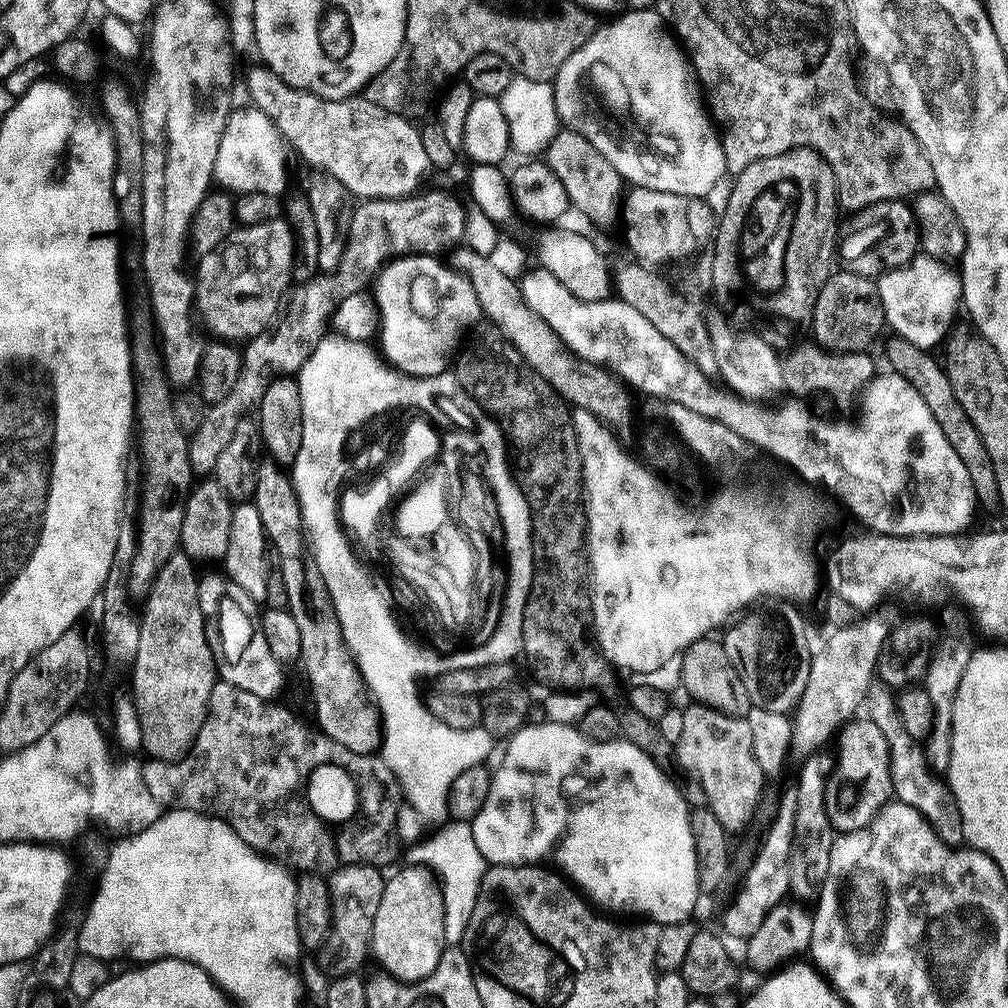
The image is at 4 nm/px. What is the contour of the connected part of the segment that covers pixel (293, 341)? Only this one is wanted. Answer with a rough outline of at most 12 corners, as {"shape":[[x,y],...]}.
{"shape":[[448,192],[357,203],[339,266],[287,289],[188,436],[197,477],[393,258],[463,241]]}

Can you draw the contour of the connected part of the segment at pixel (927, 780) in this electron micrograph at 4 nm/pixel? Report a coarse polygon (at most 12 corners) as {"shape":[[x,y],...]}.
{"shape":[[871,693],[867,719],[888,743],[891,791],[943,840],[962,836],[947,783],[904,728],[897,697]]}

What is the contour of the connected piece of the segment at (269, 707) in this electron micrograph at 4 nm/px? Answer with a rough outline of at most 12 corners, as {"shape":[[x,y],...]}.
{"shape":[[217,679],[161,806],[301,869],[366,820],[338,745]]}

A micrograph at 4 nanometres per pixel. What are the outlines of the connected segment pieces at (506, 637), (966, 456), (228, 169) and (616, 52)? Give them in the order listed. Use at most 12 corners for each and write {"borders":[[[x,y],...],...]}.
{"borders":[[[494,472],[512,588],[500,636],[480,652],[482,664],[515,657],[532,589],[530,506],[514,476]],[[892,338],[887,367],[930,406],[967,468],[988,451],[941,361]],[[255,106],[228,118],[212,166],[232,194],[284,188],[285,141]],[[659,11],[597,27],[558,70],[608,108],[604,157],[637,188],[704,198],[724,142]]]}

